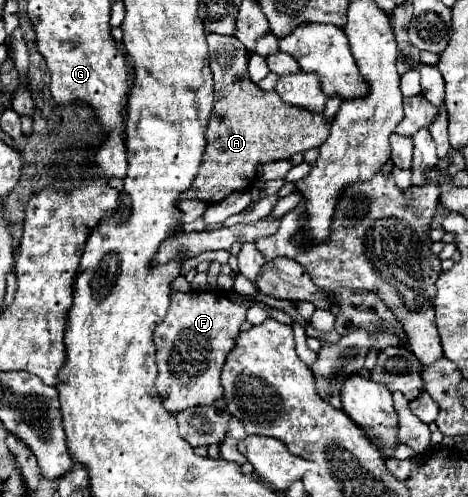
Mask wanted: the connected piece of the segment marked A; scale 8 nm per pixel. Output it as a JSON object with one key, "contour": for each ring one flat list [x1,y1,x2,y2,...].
{"contour":[[208,34,206,38,214,76,214,112,206,130,208,146,200,174,182,198,198,198,216,204,230,194,246,190,256,180,260,166,320,146,330,134,332,118,326,118,324,112,290,106,276,90,266,92,254,84,248,76,248,50,236,36]]}

